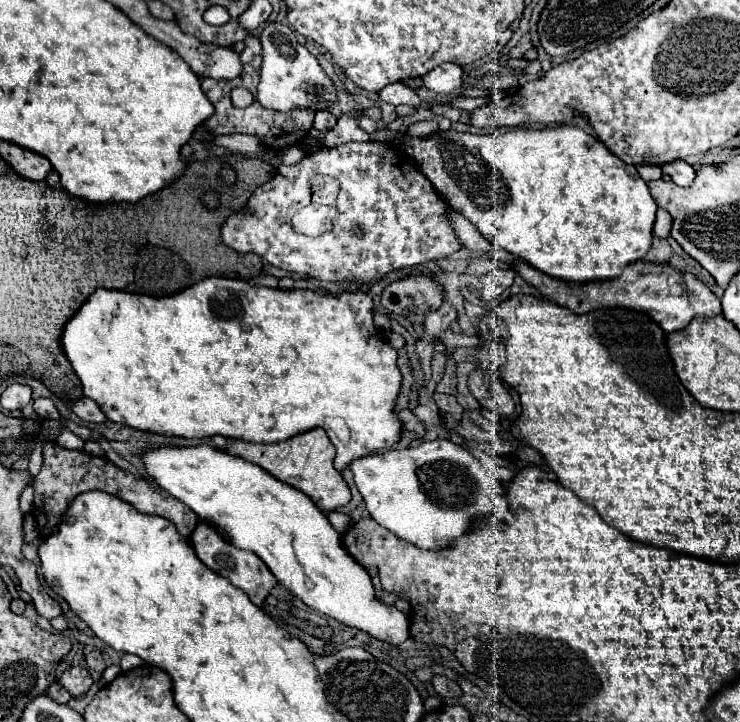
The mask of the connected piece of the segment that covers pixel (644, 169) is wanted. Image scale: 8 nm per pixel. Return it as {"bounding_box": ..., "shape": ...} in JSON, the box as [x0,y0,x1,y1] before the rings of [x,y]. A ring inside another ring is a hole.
{"bounding_box":[637,164,663,182],"shape":[[[641,164],[637,170],[639,170],[639,174],[641,174],[641,178],[643,178],[645,182],[651,182],[651,180],[655,180],[655,178],[659,180],[661,174],[663,174],[663,172],[661,172],[661,166],[653,166],[653,164]]]}

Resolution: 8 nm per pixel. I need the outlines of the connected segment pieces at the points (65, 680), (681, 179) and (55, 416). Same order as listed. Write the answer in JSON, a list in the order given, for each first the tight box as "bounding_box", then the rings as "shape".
[{"bounding_box":[59,666,93,698],"shape":[[[71,666],[63,672],[63,676],[59,678],[59,684],[63,684],[71,692],[73,698],[79,698],[89,690],[89,686],[93,684],[93,678],[91,678],[87,668]]]},{"bounding_box":[663,160,695,186],"shape":[[[675,160],[675,162],[669,162],[663,166],[663,172],[671,176],[671,180],[677,184],[677,186],[691,186],[691,182],[695,180],[695,170],[693,166],[689,166],[687,162],[683,160]]]},{"bounding_box":[33,398,61,420],"shape":[[[37,398],[33,402],[33,410],[41,416],[41,418],[51,418],[51,420],[61,420],[61,414],[57,412],[53,400],[49,398]]]}]

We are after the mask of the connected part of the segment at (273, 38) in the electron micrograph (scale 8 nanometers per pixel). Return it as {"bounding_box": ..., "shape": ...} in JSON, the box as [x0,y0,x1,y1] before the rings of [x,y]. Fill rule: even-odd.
{"bounding_box":[257,22,339,112],"shape":[[[279,22],[267,24],[261,34],[261,46],[263,46],[263,68],[257,92],[257,102],[261,106],[277,112],[291,112],[295,108],[319,112],[333,108],[333,104],[339,100],[335,84],[325,74],[317,58],[297,42],[295,32],[291,28]]]}

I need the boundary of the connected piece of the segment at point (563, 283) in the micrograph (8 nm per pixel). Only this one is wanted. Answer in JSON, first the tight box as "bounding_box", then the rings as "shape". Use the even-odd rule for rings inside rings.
{"bounding_box":[517,260,721,332],"shape":[[[523,260],[517,268],[521,268],[521,276],[531,286],[535,286],[543,294],[543,298],[559,306],[565,306],[575,314],[587,314],[605,308],[625,308],[625,310],[647,314],[665,332],[675,332],[685,328],[695,316],[715,316],[721,312],[721,300],[697,276],[693,276],[691,272],[679,272],[669,264],[641,260],[629,264],[623,270],[623,276],[615,280],[599,280],[599,282],[585,282],[585,284],[575,284],[575,282],[545,276],[543,272],[531,268]]]}

